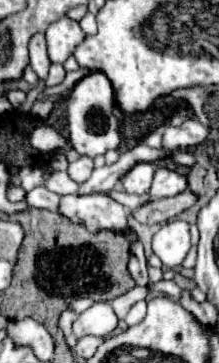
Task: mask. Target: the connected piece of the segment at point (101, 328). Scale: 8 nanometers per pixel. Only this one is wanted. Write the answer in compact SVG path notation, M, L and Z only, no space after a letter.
M93 303L87 311L79 315L79 319L73 323L73 333L77 339L85 335L105 337L117 327L117 315L111 309L109 303Z

